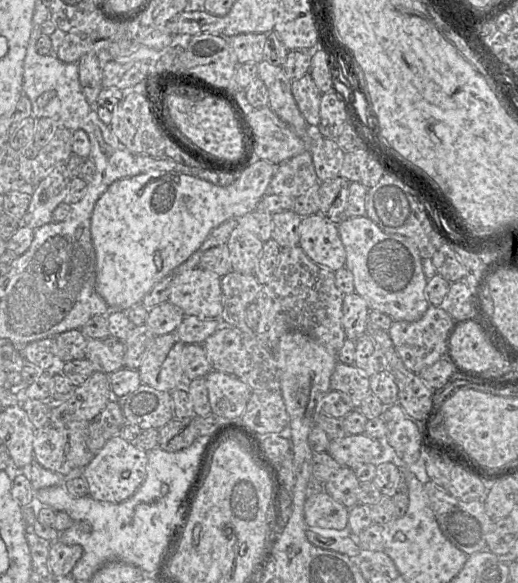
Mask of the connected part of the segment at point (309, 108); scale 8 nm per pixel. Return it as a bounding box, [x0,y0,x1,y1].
[292,73,322,130]

